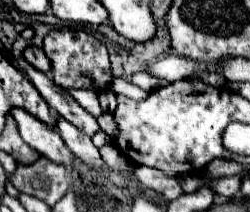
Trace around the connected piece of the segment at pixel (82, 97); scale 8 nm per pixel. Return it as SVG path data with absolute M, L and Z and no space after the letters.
M77 88L77 90L69 90L69 92L71 92L71 94L75 96L75 100L77 100L83 108L87 108L87 112L91 112L95 118L103 114L95 90L89 90L89 88Z

